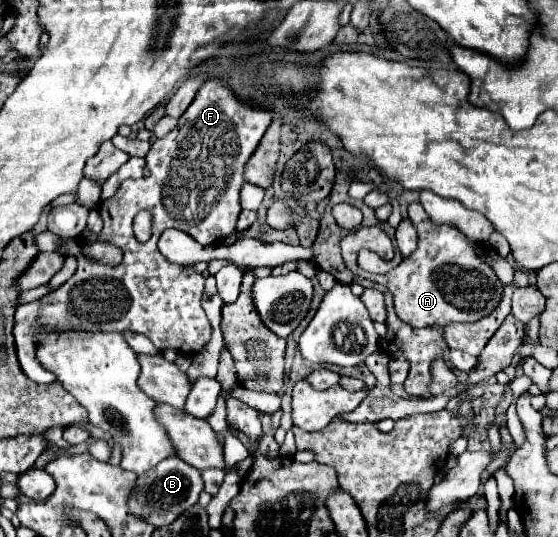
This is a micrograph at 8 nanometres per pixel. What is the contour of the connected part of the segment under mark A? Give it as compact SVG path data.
M420 203L408 205L408 219L418 229L416 251L384 275L370 275L370 281L384 285L394 297L396 315L412 327L444 323L474 323L488 317L500 303L504 285L470 245L468 237L452 225L434 225Z

